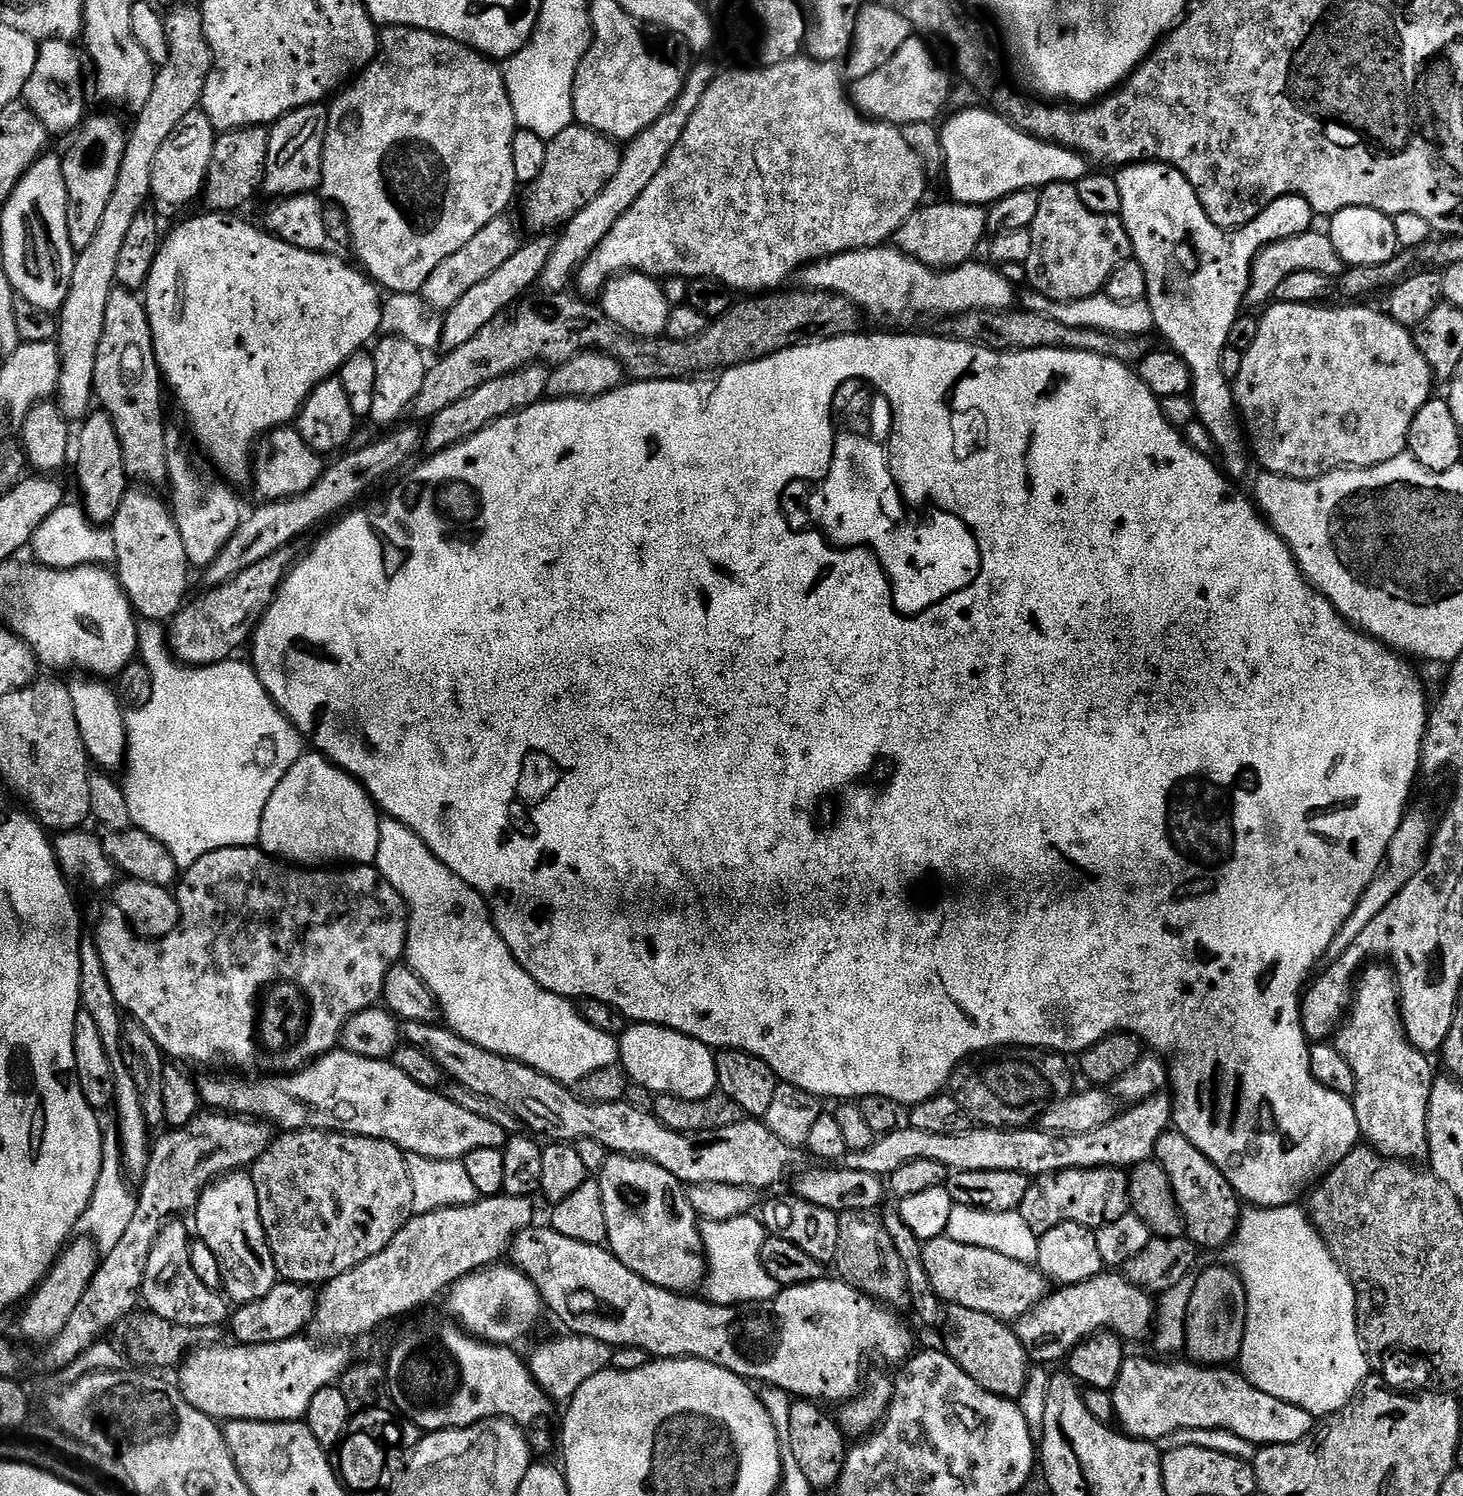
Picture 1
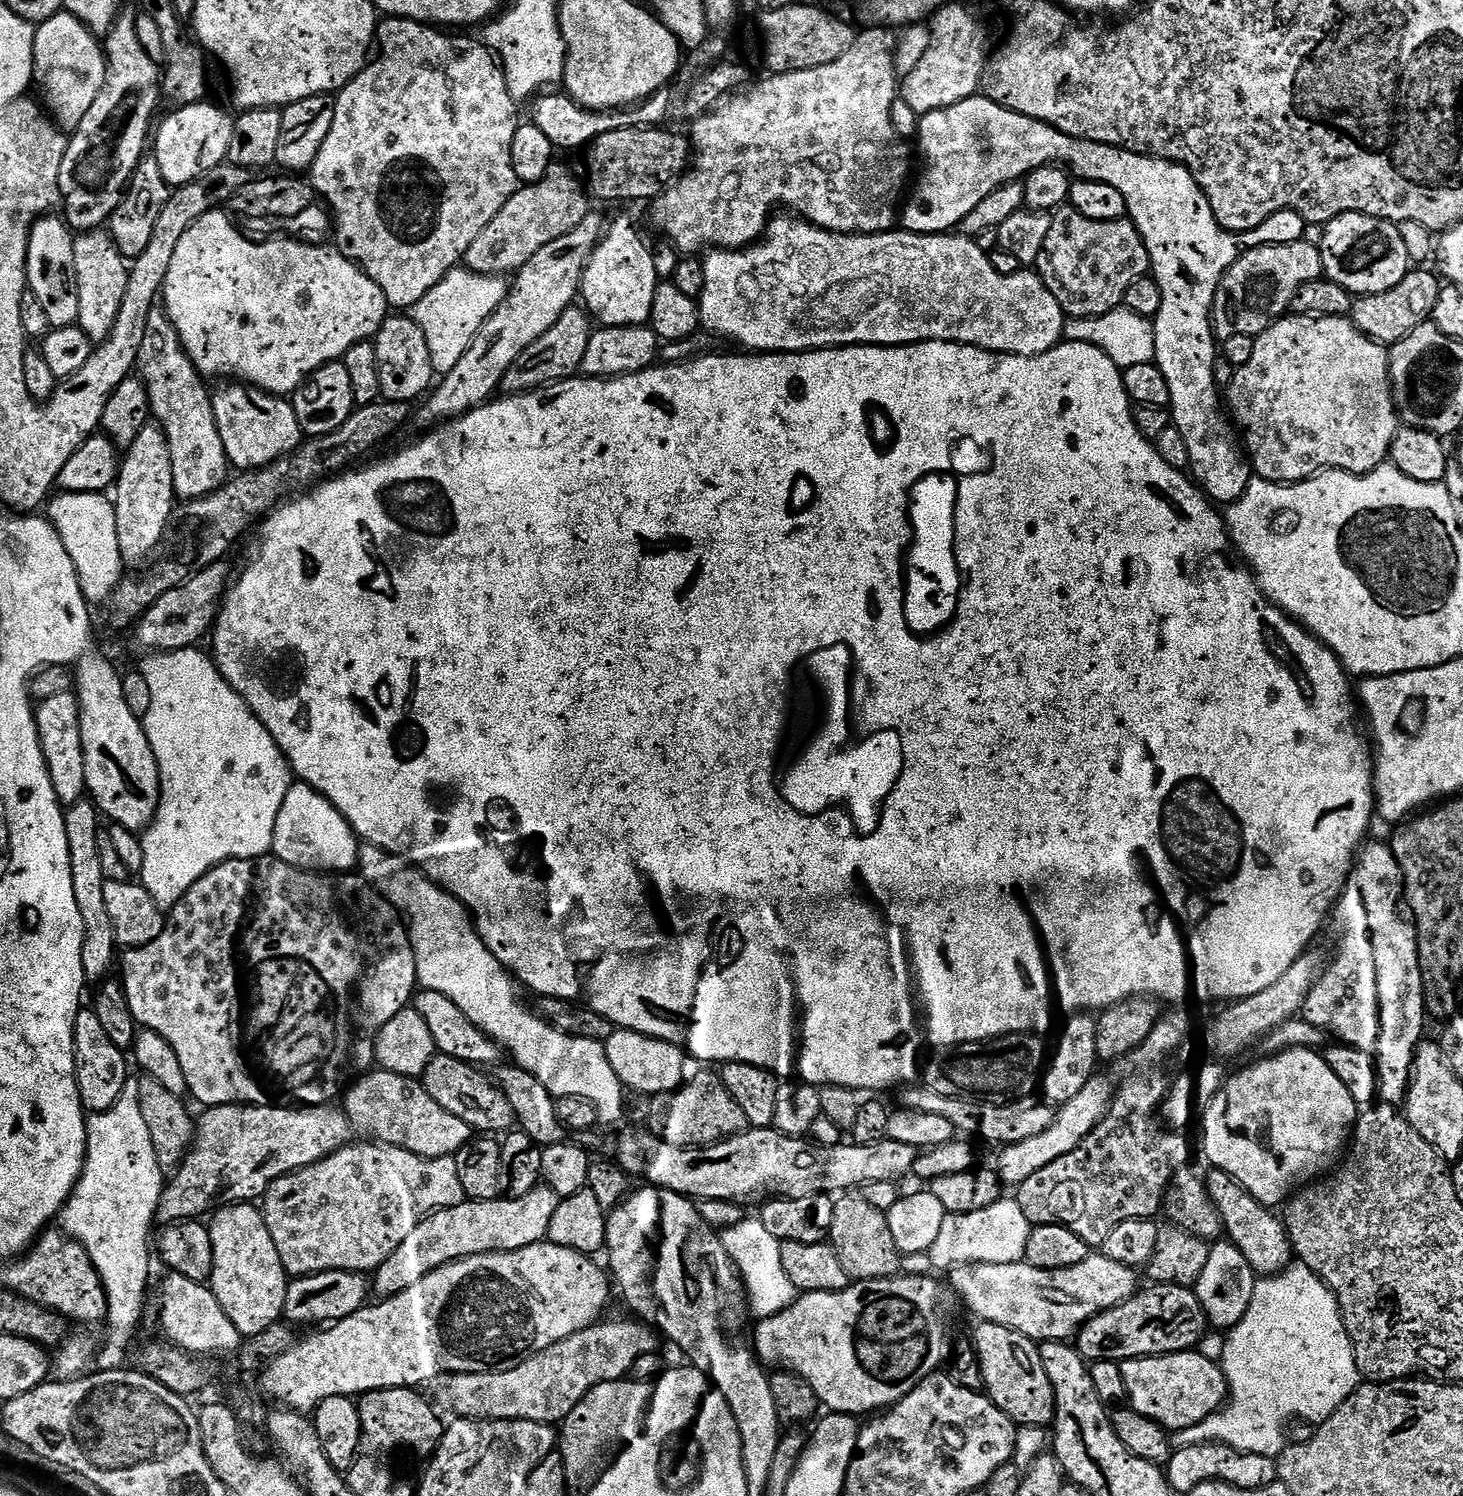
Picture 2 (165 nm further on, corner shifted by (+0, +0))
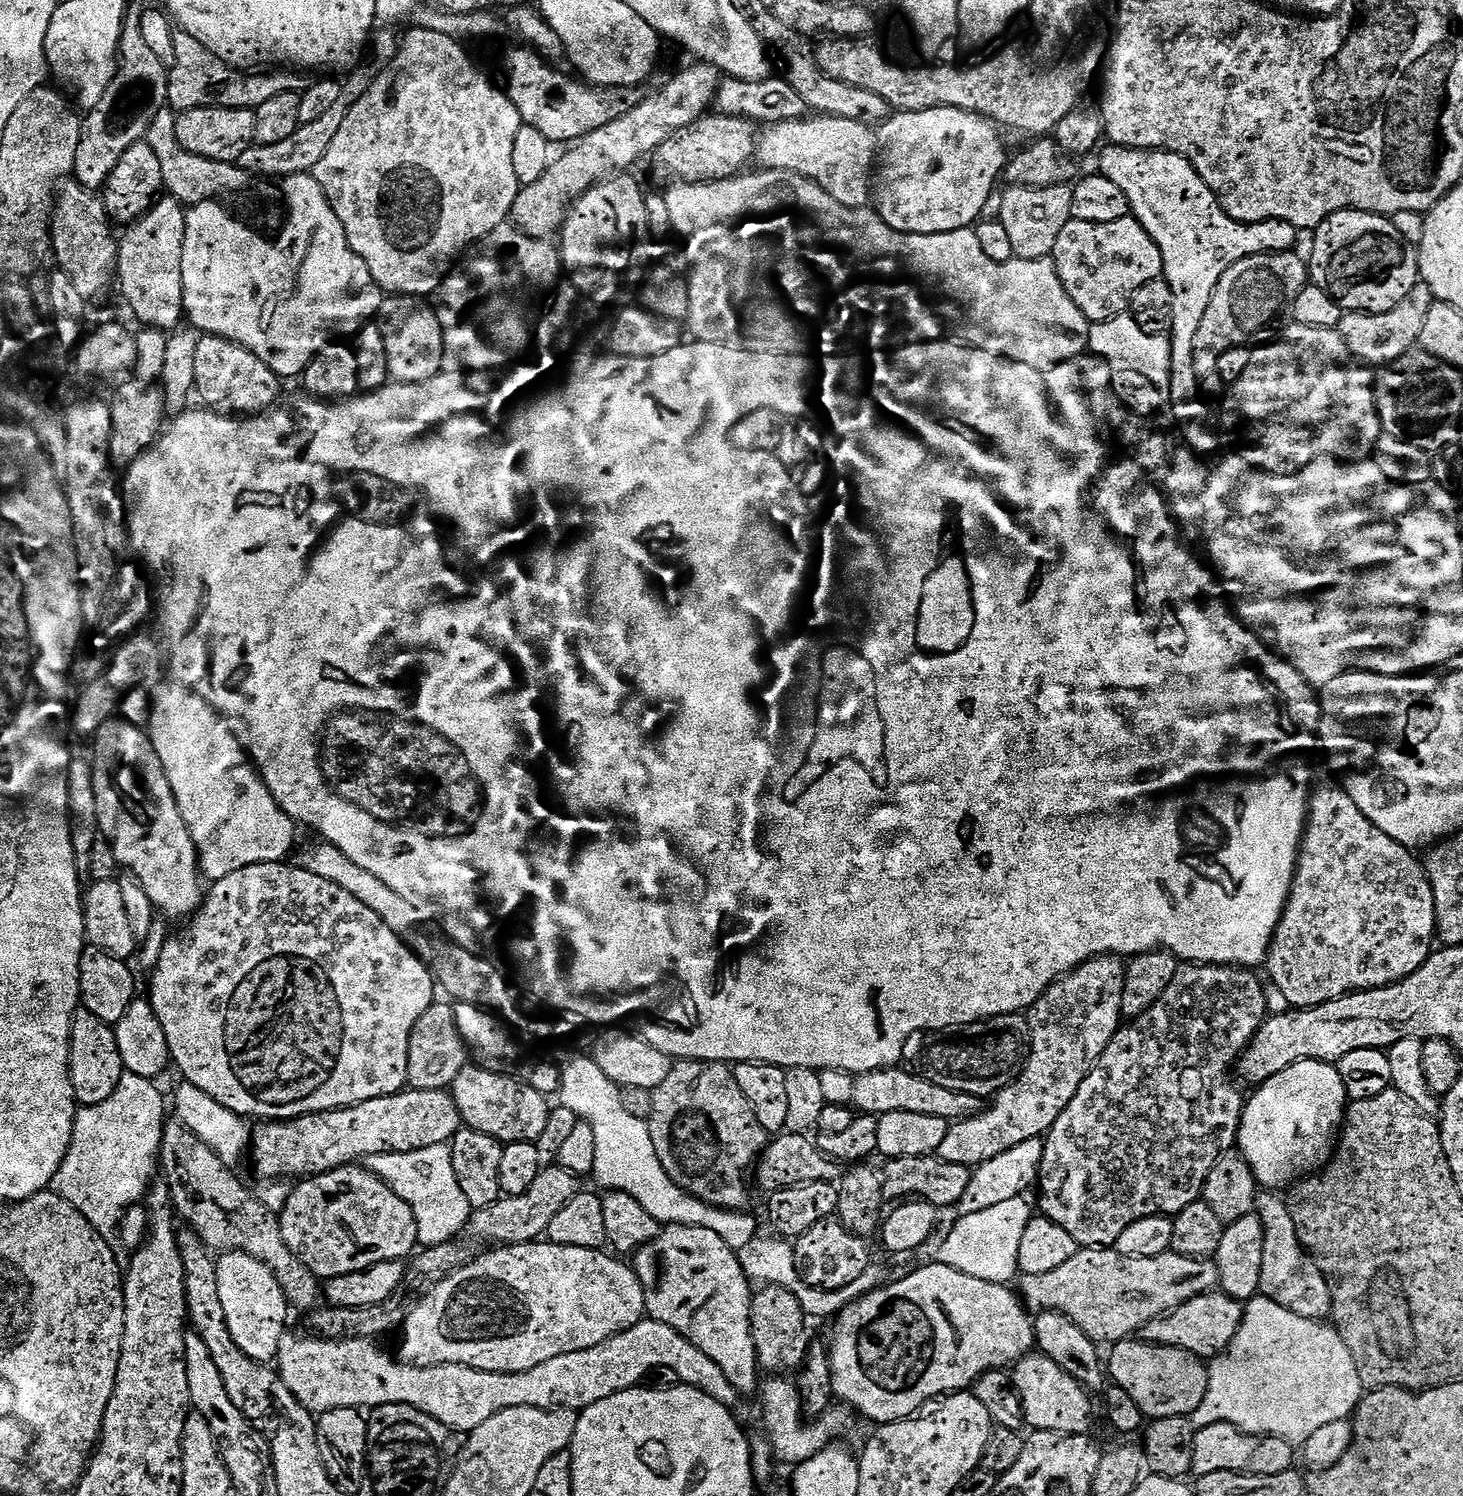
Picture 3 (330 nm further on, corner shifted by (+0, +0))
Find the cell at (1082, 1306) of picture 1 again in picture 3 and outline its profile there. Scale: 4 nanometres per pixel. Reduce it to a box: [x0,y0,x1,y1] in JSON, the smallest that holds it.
[1138,1290,1244,1362]

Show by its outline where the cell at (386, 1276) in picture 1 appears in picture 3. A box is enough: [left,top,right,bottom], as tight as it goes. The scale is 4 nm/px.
[467,1166,581,1246]

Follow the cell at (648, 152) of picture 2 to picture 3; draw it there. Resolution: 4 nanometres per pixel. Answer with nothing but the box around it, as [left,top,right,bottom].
[654,114,758,184]

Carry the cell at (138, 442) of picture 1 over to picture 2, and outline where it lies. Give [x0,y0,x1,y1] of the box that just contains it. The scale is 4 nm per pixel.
[74,231,129,345]

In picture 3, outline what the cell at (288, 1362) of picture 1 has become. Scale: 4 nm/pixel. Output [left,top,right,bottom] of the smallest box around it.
[399,1242,645,1372]

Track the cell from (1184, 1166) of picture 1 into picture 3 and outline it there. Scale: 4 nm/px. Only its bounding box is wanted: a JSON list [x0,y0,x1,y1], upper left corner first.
[1255,1190,1332,1321]

